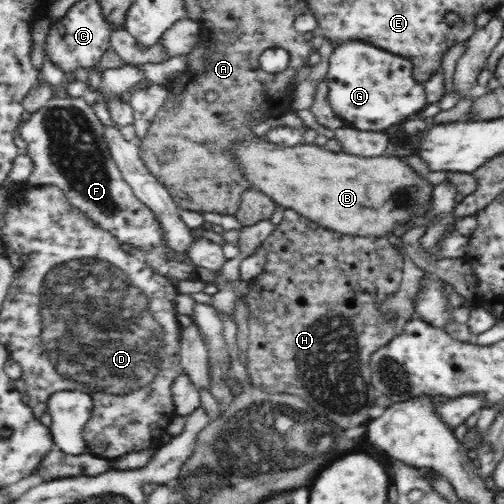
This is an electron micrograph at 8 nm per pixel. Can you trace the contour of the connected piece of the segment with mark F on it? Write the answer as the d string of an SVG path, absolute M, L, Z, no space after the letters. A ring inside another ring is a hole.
M82 96L55 97L19 124L16 134L28 144L27 155L33 161L33 171L26 185L60 188L68 201L100 228L111 232L122 244L137 246L145 263L156 274L174 283L198 278L195 265L177 258L182 253L176 253L164 243L158 217L134 195L132 187L122 178L120 169L109 154L104 125L94 112L95 108L89 106Z

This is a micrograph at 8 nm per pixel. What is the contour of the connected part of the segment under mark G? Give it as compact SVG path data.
M350 39L336 45L336 48L332 51L330 55L330 60L328 64L326 83L328 83L328 101L332 105L332 111L336 113L342 120L344 120L347 125L353 127L354 129L364 131L364 132L388 132L389 128L392 126L403 125L404 121L411 116L418 115L422 113L422 110L429 104L426 99L426 92L423 88L422 83L418 83L413 76L413 63L404 58L403 56L397 55L396 53L388 52L383 48L378 48L377 46L371 45L370 43L365 43L362 40Z

